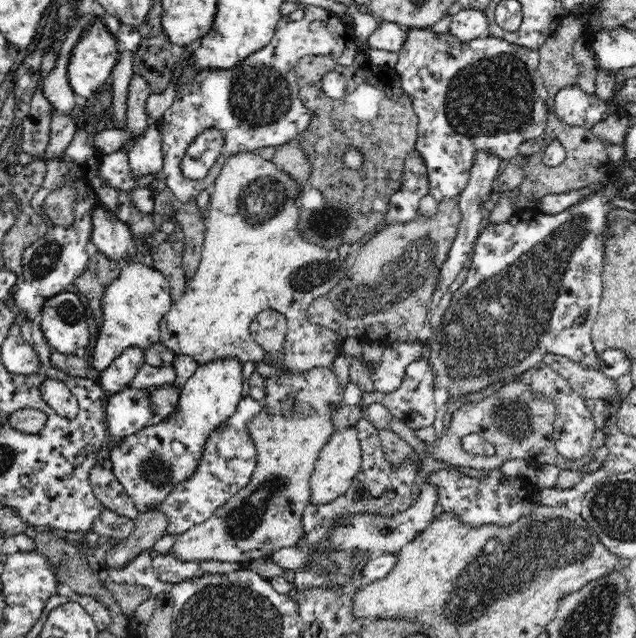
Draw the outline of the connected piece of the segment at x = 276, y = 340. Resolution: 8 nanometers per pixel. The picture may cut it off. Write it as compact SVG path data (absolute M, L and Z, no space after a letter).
M271 309L262 310L250 324L253 338L269 355L269 359L275 359L284 348L287 330L286 318Z

